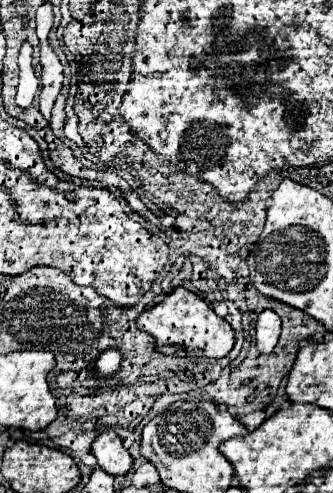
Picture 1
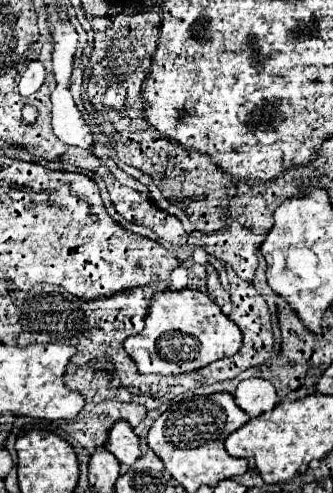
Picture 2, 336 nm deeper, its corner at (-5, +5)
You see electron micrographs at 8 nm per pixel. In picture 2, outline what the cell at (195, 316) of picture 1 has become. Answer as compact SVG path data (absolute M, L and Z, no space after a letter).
M161 291L151 299L145 329L125 339L125 351L135 361L139 373L181 375L207 367L209 363L233 357L241 347L239 327L221 313L213 299L201 291Z

